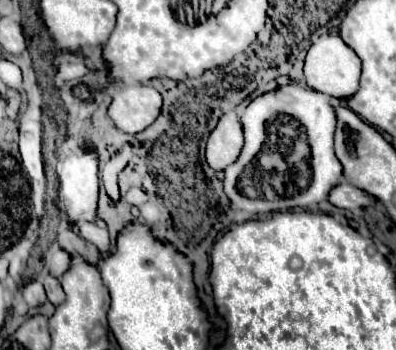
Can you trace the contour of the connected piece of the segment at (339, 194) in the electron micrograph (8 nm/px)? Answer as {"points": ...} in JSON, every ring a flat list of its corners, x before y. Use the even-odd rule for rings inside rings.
{"points":[[345,180,329,190,327,200,329,200,333,206,343,208,343,210,351,210,351,212,359,212,361,208,365,208,365,206,371,202,371,198,369,198,365,192,361,192,359,188,351,186,351,184,345,182]]}

